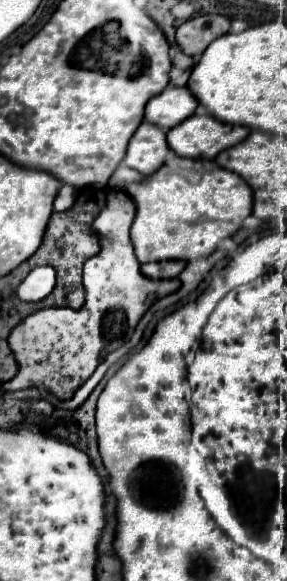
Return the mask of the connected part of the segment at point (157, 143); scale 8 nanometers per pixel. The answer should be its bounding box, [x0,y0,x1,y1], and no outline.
[124,122,170,176]

